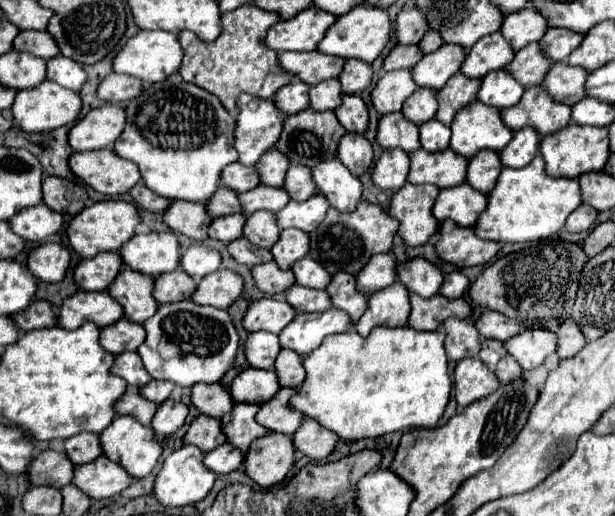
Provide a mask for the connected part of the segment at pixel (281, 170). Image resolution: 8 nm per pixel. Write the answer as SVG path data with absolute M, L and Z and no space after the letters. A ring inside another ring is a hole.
M275 148L265 152L255 166L255 170L261 178L261 184L263 186L273 186L273 188L283 186L283 178L285 178L287 168L289 168L289 160Z

